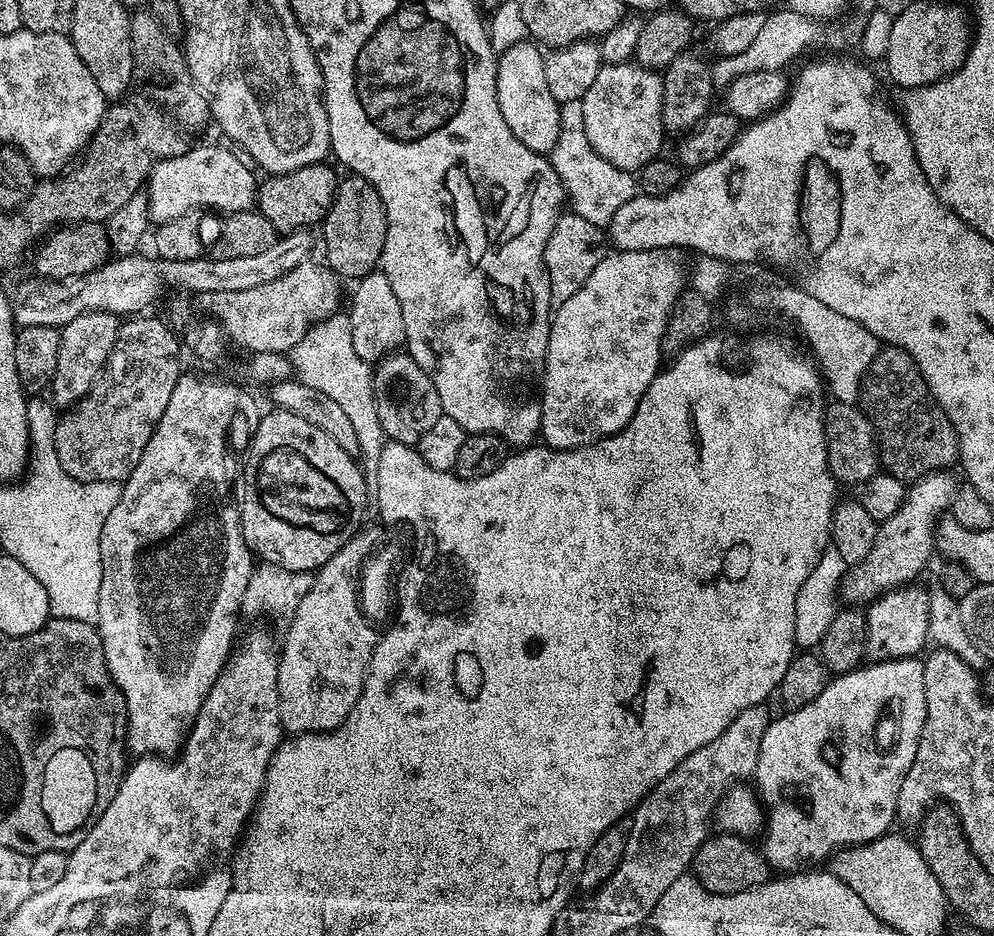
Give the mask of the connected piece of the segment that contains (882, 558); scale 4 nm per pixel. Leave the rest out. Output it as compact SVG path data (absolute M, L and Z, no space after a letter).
M947 471L934 472L915 481L905 491L902 506L890 518L879 521L876 530L876 541L866 554L866 558L847 569L842 581L842 596L845 601L856 606L864 606L877 600L886 592L911 585L912 580L934 556L938 521L951 509L952 499L958 487L957 481L948 477Z

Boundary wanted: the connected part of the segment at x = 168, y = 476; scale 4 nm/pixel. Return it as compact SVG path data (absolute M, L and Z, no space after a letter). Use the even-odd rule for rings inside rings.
M181 375L180 380L174 386L174 394L170 394L170 402L166 406L166 410L162 414L162 418L158 422L158 426L154 430L154 434L150 438L150 442L146 442L146 450L142 450L142 458L138 458L138 466L134 466L134 470L128 475L127 480L123 481L120 497L118 498L118 506L114 506L114 510L110 510L110 518L106 518L106 526L102 526L102 538L100 539L100 553L102 554L102 586L98 590L98 618L96 619L96 627L102 638L102 650L106 654L106 666L110 670L110 674L114 678L114 682L122 690L122 694L126 698L126 706L128 707L128 743L126 745L129 753L135 754L137 757L153 755L161 758L168 758L173 755L183 745L186 739L186 733L196 721L196 715L200 713L200 707L204 705L206 694L210 694L210 690L214 686L214 682L222 675L233 651L232 643L236 640L236 615L241 615L244 606L244 595L246 594L246 586L250 582L254 571L254 557L252 551L248 548L248 543L244 541L244 536L240 533L240 525L237 522L238 516L224 516L224 512L238 512L238 506L228 506L234 498L226 498L226 494L234 494L234 492L226 492L226 488L234 488L235 476L237 479L238 472L232 468L224 468L224 455L229 455L228 447L228 427L232 424L234 412L228 408L220 408L214 410L210 416L210 432L204 432L204 436L200 436L200 428L196 428L196 424L200 424L200 420L196 420L196 416L204 416L204 412L200 412L200 400L204 400L204 378L197 376ZM196 496L204 496L208 498L208 506L210 508L200 508L200 516L204 516L204 512L208 512L208 520L196 520L196 508L192 508L192 504L196 504Z

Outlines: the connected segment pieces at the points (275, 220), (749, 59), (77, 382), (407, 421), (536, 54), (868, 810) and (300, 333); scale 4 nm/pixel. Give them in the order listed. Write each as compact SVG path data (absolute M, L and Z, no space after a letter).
M321 162L302 166L298 170L278 172L267 177L268 181L259 185L255 207L263 216L270 218L277 233L287 234L307 229L308 224L319 225L334 202L338 175L331 163Z
M780 6L769 11L765 18L765 26L759 31L754 42L740 54L719 57L717 64L711 65L712 83L716 86L726 86L734 78L754 70L784 70L787 64L799 52L804 52L814 44L828 44L832 40L832 32L827 23L806 18L806 14L798 14L787 6Z
M87 312L59 329L57 368L50 379L50 399L57 409L67 410L88 395L108 361L120 326L121 321L111 312Z
M395 352L379 361L373 371L374 394L381 428L388 440L415 447L443 415L441 398L429 376L406 352Z
M523 40L499 55L496 93L502 118L514 136L528 149L541 154L551 153L559 136L561 105L547 85L544 54L537 45Z
M916 658L898 660L882 660L869 663L829 679L822 694L801 708L793 708L769 723L766 734L762 734L762 750L758 750L758 762L754 773L754 791L762 805L762 851L769 869L780 874L792 874L801 867L800 860L827 861L837 850L855 848L857 844L869 844L879 836L889 835L891 824L897 823L896 807L898 806L898 790L902 790L902 782L918 754L918 742L922 738L922 726L926 722L926 682L924 681L924 665Z
M315 258L302 261L294 270L282 274L282 278L274 278L264 286L253 286L250 290L226 290L225 292L209 292L203 297L204 308L209 317L215 320L224 329L229 341L241 344L253 352L283 352L291 353L292 348L302 339L317 321L324 321L341 311L340 306L341 277L337 276L327 263L320 264Z

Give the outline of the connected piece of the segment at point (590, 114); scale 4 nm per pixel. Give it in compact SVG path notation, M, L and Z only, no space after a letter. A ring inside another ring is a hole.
M629 62L627 64L605 64L598 70L598 78L594 78L590 90L586 90L582 104L583 121L586 137L591 146L607 162L622 171L631 174L639 173L661 155L660 147L664 144L666 133L662 122L662 94L664 93L664 77L659 71L643 68L641 64Z

